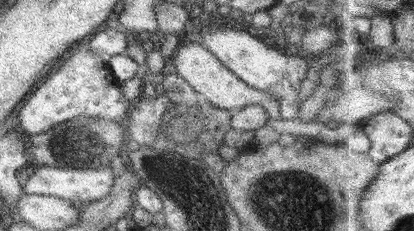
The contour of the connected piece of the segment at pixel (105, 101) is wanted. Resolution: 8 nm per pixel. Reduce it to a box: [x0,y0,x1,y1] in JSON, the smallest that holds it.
[18,45,128,137]

